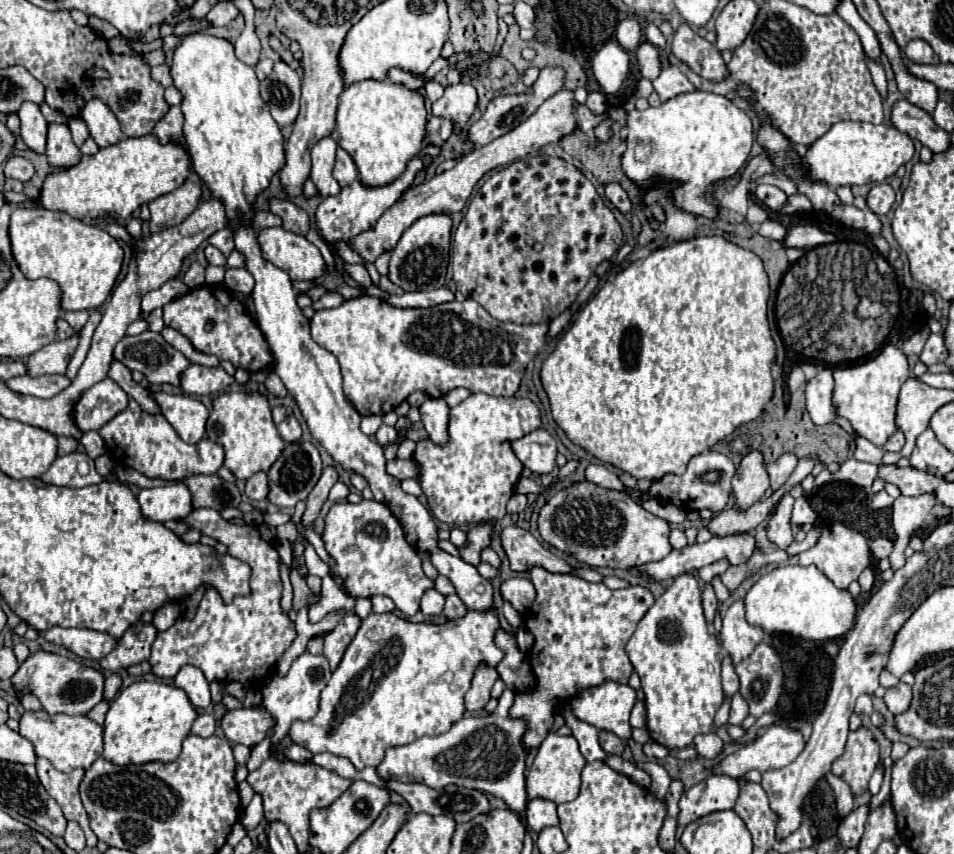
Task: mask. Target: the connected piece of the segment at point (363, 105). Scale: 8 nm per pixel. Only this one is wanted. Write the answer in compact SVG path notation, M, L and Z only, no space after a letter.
M362 80L340 94L336 114L338 144L354 158L360 180L368 186L388 184L404 172L406 162L422 148L424 126L426 106L420 90L386 80Z

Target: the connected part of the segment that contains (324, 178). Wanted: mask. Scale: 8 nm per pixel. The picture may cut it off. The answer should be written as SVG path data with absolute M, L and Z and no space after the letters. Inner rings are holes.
M320 138L312 146L312 172L310 178L316 184L318 192L322 196L336 196L340 192L340 184L332 176L334 156L336 156L338 144L332 138Z

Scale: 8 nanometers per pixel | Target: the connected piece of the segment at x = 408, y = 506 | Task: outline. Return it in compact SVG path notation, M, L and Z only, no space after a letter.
M238 228L236 248L246 256L246 268L256 280L256 286L252 290L252 302L256 306L258 326L266 342L270 344L270 352L274 356L274 372L282 378L288 394L292 394L296 404L300 406L300 412L310 428L310 434L324 446L324 450L334 458L336 464L340 464L348 472L354 472L366 478L374 494L374 500L390 508L390 512L402 524L410 546L414 546L420 554L426 554L426 552L430 554L434 568L438 570L438 574L446 576L454 584L456 594L466 604L466 608L470 610L492 608L492 584L478 574L476 566L438 548L440 538L438 538L438 528L436 528L432 514L418 502L416 496L406 494L400 488L400 480L388 474L382 446L374 442L370 436L366 436L364 432L360 432L362 416L348 402L342 390L342 376L340 376L338 360L334 358L334 354L330 354L328 350L324 350L312 340L310 320L302 314L302 310L296 304L296 292L292 290L288 274L272 266L270 262L262 260L258 242L256 242L256 230Z

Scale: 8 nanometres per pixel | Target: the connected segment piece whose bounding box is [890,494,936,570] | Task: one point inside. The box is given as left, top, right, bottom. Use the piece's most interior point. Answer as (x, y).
(909, 513)

